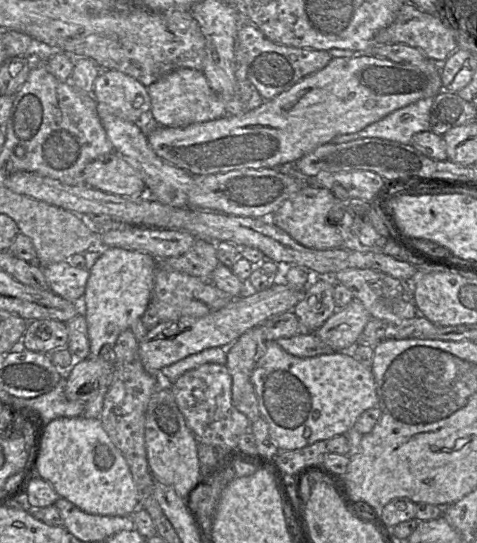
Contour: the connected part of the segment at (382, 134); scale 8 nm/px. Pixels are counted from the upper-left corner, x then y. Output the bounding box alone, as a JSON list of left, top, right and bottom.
[331,97,434,144]

